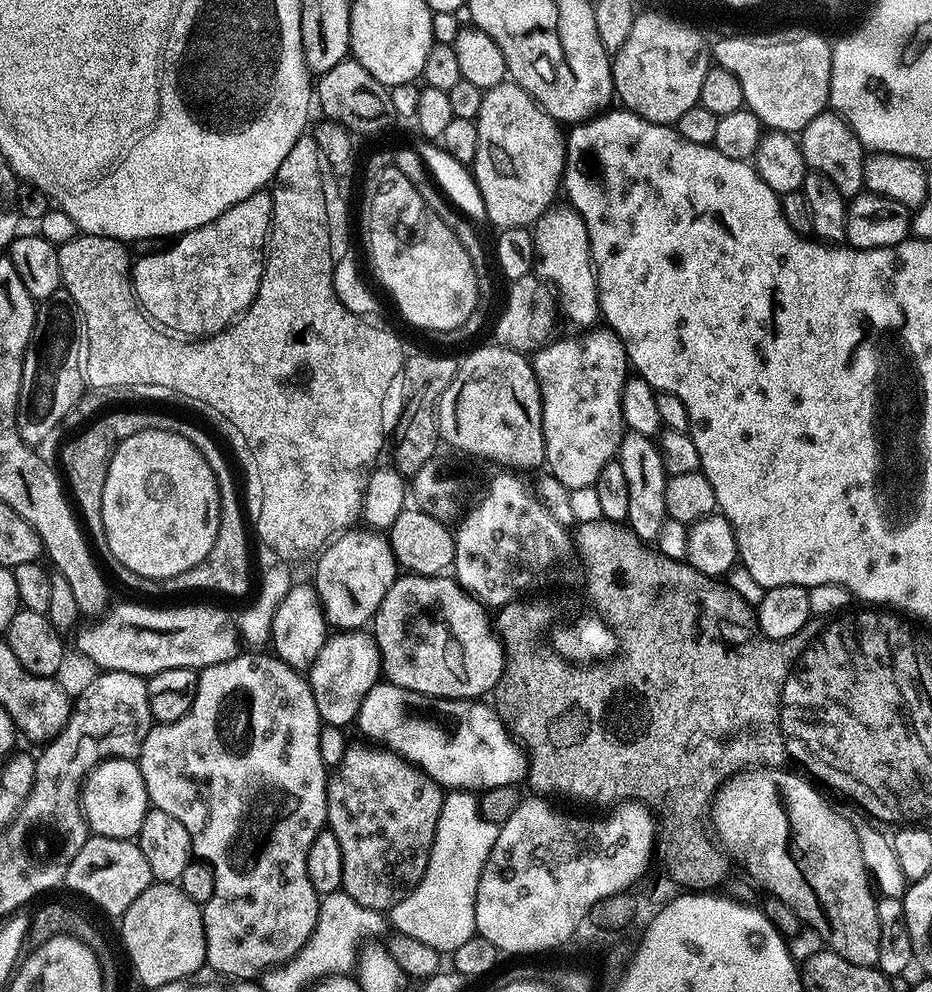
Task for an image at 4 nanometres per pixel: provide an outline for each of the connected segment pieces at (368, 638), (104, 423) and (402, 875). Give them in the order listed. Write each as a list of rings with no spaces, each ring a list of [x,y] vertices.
[[[342,630],[329,635],[318,658],[306,672],[321,721],[343,729],[347,729],[355,721],[362,698],[370,694],[381,676],[380,651],[375,639],[364,630]]]
[[[152,410],[151,412],[112,412],[109,416],[94,421],[85,432],[78,433],[73,440],[65,439],[59,449],[58,459],[60,458],[60,464],[64,467],[62,476],[70,489],[71,499],[73,501],[82,499],[84,486],[95,488],[97,484],[105,483],[110,458],[116,447],[135,432],[160,430],[160,417],[163,414],[164,412],[160,410]]]
[[[350,746],[344,763],[331,773],[328,782],[327,827],[342,846],[342,889],[360,903],[380,913],[411,897],[428,869],[438,818],[442,814],[445,789],[431,780],[420,767],[408,763],[395,753],[374,746]]]

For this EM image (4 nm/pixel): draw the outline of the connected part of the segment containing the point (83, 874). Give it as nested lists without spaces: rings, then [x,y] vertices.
[[[89,835],[84,845],[74,855],[69,868],[65,871],[63,883],[69,890],[80,897],[88,892],[92,900],[99,900],[103,904],[101,913],[106,916],[119,918],[124,911],[142,894],[142,890],[153,884],[152,871],[146,862],[146,854],[142,854],[139,843],[132,840],[119,840],[105,836]]]

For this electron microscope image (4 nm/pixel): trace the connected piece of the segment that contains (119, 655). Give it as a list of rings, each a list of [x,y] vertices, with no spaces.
[[[113,603],[103,615],[93,620],[96,620],[93,624],[75,629],[74,648],[96,664],[97,669],[105,672],[129,672],[147,678],[162,670],[175,668],[203,670],[234,658],[242,648],[233,617],[208,604],[188,604],[185,608],[147,608],[144,604]]]

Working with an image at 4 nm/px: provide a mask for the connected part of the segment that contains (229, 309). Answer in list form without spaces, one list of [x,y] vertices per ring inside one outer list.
[[[261,190],[250,194],[250,198],[230,206],[230,210],[214,218],[214,222],[175,237],[158,253],[137,259],[130,268],[136,303],[151,323],[184,338],[211,338],[218,332],[231,329],[232,320],[251,309],[260,285],[264,282],[266,245],[271,231],[271,191]]]

